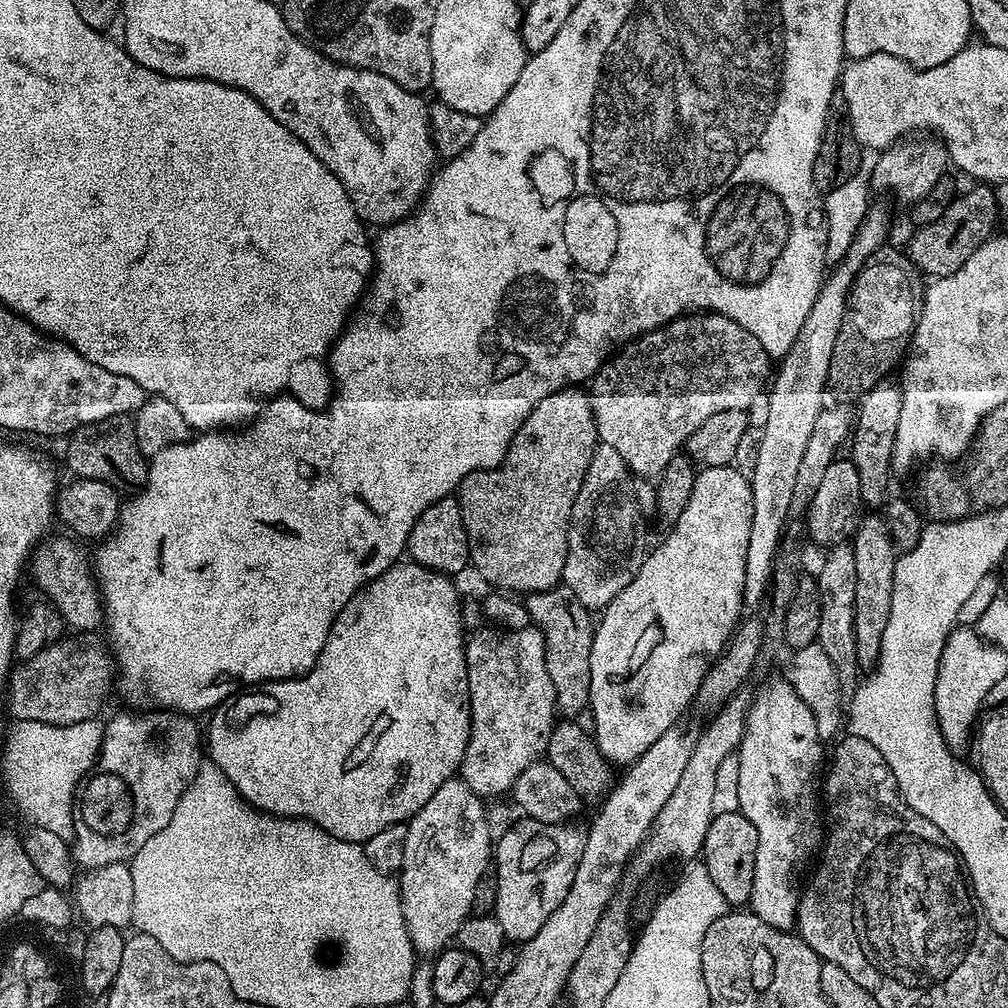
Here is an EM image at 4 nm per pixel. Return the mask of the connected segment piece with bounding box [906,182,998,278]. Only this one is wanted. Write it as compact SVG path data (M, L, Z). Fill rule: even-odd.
M980 182L969 192L961 191L956 199L946 206L942 218L938 222L930 222L930 226L922 226L913 231L913 236L909 238L906 251L908 257L912 259L912 265L925 277L935 278L938 276L949 276L954 274L954 270L959 270L997 231L996 216L998 217L998 205L996 193L989 185Z

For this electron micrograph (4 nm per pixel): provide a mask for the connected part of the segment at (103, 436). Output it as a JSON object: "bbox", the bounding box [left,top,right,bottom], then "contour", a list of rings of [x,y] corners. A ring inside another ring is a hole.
{"bbox":[64,416,149,490],"contour":[[[115,416],[102,422],[90,422],[76,428],[67,437],[68,449],[64,452],[64,460],[72,471],[73,477],[94,482],[106,482],[118,490],[144,487],[148,477],[149,461],[138,450],[138,434],[136,421],[132,416]]]}

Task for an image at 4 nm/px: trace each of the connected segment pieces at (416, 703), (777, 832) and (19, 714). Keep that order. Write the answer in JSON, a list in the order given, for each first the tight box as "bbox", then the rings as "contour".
[{"bbox":[206,562,472,844],"contour":[[[397,562],[387,568],[378,578],[364,585],[363,589],[342,606],[326,646],[317,658],[315,666],[306,676],[296,676],[293,680],[269,680],[267,684],[258,684],[239,694],[223,700],[211,713],[212,721],[206,728],[206,752],[211,763],[217,764],[222,774],[240,792],[241,796],[253,808],[268,813],[269,816],[290,816],[303,818],[317,824],[322,830],[342,838],[346,842],[363,844],[374,838],[374,834],[386,830],[386,826],[403,824],[412,819],[430,798],[442,782],[453,779],[459,773],[460,763],[466,754],[466,746],[472,729],[472,707],[468,693],[468,671],[464,646],[466,633],[460,621],[461,593],[456,593],[453,581],[442,572],[424,568],[411,562]]]},{"bbox":[738,678,826,930],"contour":[[[784,678],[774,681],[773,684],[766,685],[757,696],[754,696],[754,711],[750,716],[750,727],[746,736],[750,744],[752,740],[752,753],[749,754],[748,760],[746,756],[746,762],[741,763],[740,769],[738,770],[739,811],[746,818],[750,818],[750,823],[754,825],[754,830],[758,830],[758,850],[754,858],[754,886],[752,887],[748,904],[750,905],[750,911],[758,918],[762,918],[762,922],[766,922],[766,926],[788,930],[796,924],[796,911],[800,905],[800,892],[798,889],[802,884],[800,875],[804,872],[804,863],[806,863],[812,855],[813,859],[822,848],[822,765],[826,760],[826,752],[824,756],[825,745],[820,739],[818,728],[814,726],[814,716],[810,714],[810,710],[802,702],[802,698],[798,698],[798,694],[792,689],[791,683]]]},{"bbox":[6,634,114,726],"contour":[[[84,634],[76,638],[80,640],[67,640],[67,638],[61,638],[57,640],[55,644],[47,644],[41,652],[34,654],[28,660],[17,663],[15,667],[9,671],[6,685],[6,691],[8,691],[8,712],[12,715],[11,719],[13,721],[25,720],[26,722],[46,722],[54,726],[74,726],[78,722],[97,719],[97,717],[101,715],[99,713],[100,707],[103,706],[104,699],[108,696],[108,691],[110,691],[111,688],[113,691],[114,688],[114,657],[110,651],[109,645],[105,643],[103,639],[100,641],[98,637],[99,635],[96,634]]]}]

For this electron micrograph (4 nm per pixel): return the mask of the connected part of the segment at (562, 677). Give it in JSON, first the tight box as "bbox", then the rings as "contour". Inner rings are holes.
{"bbox":[526,586,593,718],"contour":[[[563,586],[527,593],[526,607],[529,621],[544,635],[546,674],[550,674],[550,682],[554,682],[559,715],[564,718],[579,717],[579,712],[583,713],[588,707],[593,613],[584,608],[578,598],[574,598],[574,590]]]}

